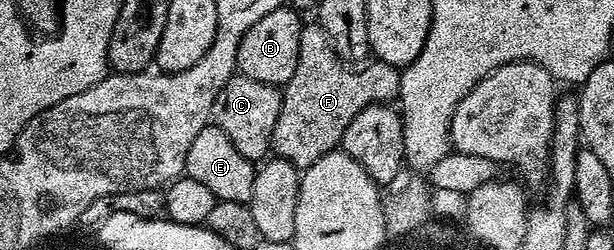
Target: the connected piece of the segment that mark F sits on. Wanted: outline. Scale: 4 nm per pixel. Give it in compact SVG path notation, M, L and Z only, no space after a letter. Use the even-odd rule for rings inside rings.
M305 24L298 43L298 67L282 89L282 107L278 111L278 123L274 123L271 152L301 171L318 163L322 155L333 152L339 146L342 135L346 127L350 127L350 119L354 119L354 115L371 105L392 103L399 98L400 74L401 70L397 66L388 65L384 61L373 60L360 68L345 63L334 51L326 31L321 29L319 24Z

